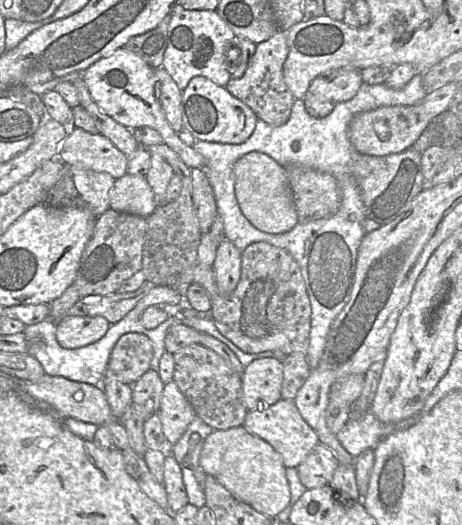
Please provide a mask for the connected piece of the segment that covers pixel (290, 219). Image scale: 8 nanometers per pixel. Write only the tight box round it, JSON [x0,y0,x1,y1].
[234,152,299,234]

